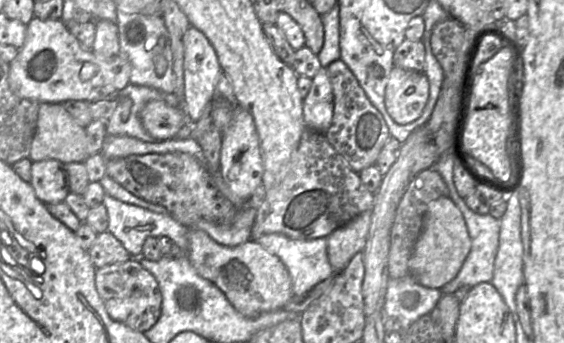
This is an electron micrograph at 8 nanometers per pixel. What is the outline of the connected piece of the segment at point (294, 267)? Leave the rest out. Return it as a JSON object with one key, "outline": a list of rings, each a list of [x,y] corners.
{"outline":[[[271,233],[262,235],[255,240],[283,262],[290,275],[292,293],[295,297],[304,296],[318,283],[335,275],[327,256],[327,237],[299,240],[282,234]]]}

